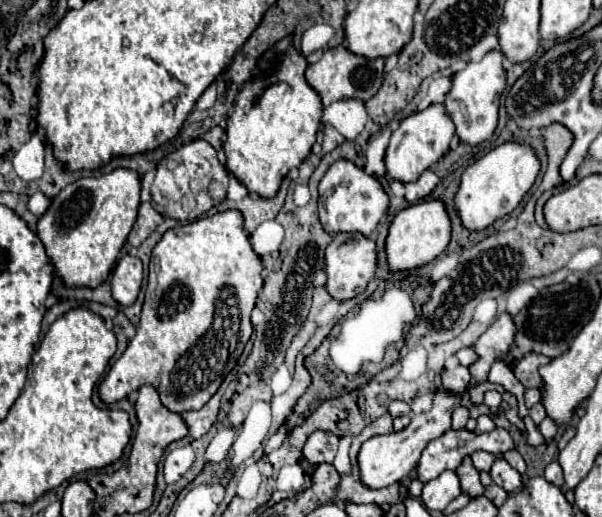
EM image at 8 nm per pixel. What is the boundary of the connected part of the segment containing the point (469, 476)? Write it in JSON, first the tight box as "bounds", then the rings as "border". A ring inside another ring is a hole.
{"bounds":[461,467,485,497],"border":[[[461,467],[461,489],[469,495],[469,497],[481,497],[485,487],[479,481],[479,473],[473,467]]]}

